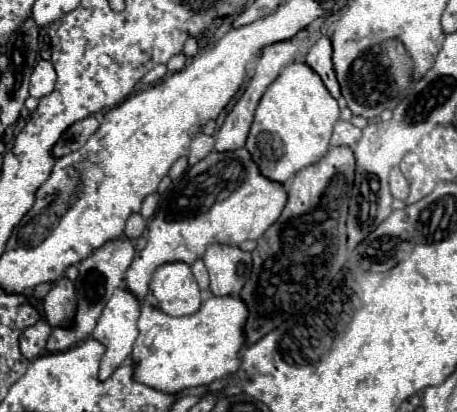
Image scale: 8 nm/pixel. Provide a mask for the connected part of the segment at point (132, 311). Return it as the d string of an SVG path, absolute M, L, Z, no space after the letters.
M118 288L114 292L114 296L108 300L106 308L102 310L102 316L100 316L100 320L92 332L92 336L106 346L106 352L100 360L100 374L98 374L98 378L102 382L108 380L114 374L114 370L122 366L122 362L124 364L128 362L130 352L132 352L132 344L138 336L138 328L136 328L138 316L140 316L140 302L134 298L134 294L130 294L128 290L122 290L122 288Z

